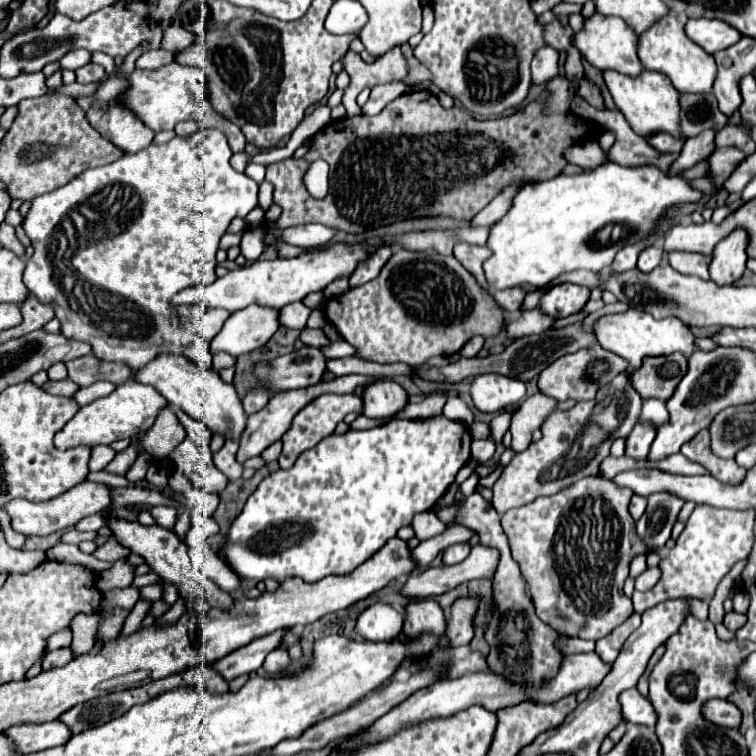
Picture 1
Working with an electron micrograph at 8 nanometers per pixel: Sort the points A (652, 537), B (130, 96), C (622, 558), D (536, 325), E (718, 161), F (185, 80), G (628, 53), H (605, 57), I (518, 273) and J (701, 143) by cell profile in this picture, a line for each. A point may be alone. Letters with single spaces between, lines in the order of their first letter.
A
B F
C
D
E
G H
I
J

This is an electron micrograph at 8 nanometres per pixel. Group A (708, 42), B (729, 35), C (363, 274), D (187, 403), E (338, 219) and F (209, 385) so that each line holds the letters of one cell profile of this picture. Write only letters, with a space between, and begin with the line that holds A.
A B
C
D F
E

